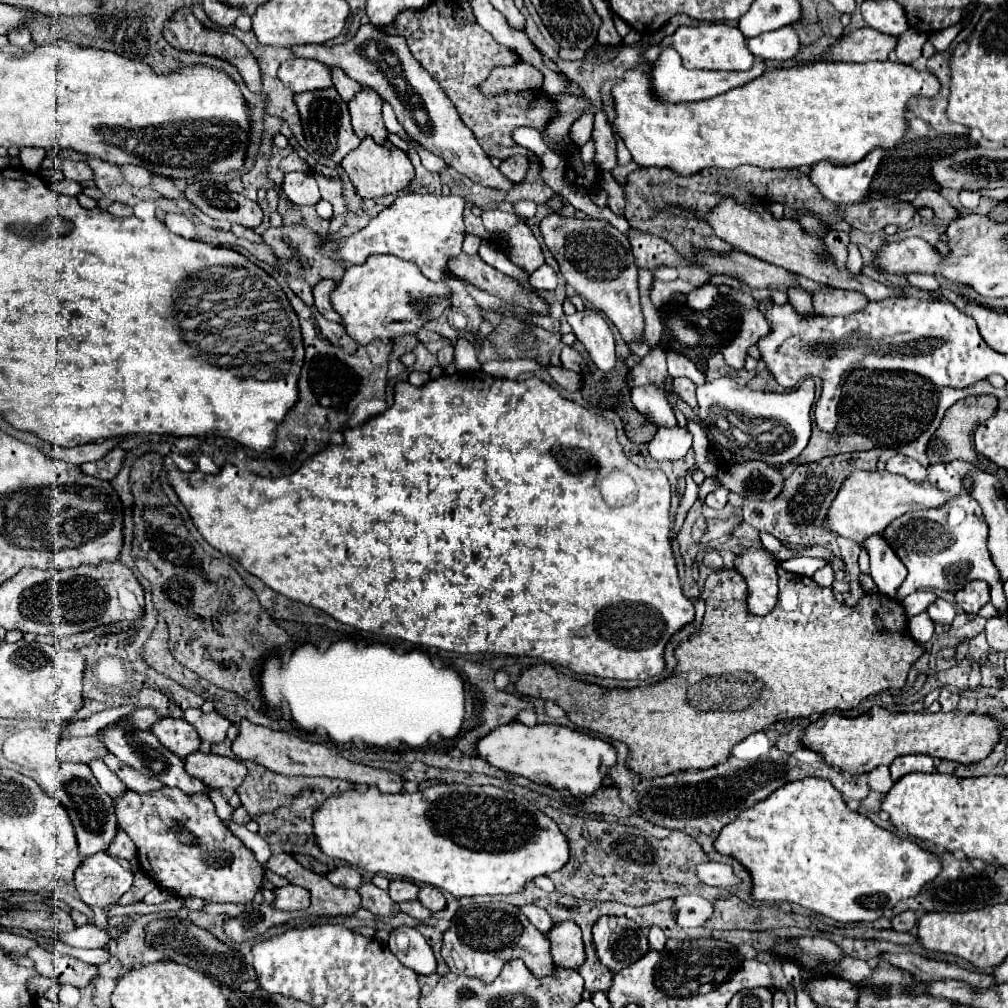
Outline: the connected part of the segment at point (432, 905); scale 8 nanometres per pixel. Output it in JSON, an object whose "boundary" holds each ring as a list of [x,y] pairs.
{"boundary":[[[426,885],[426,887],[420,889],[418,901],[420,901],[426,909],[430,909],[430,911],[440,911],[440,909],[444,909],[444,905],[446,905],[446,899],[444,899],[442,891],[436,889],[436,887],[430,887],[430,885]]]}

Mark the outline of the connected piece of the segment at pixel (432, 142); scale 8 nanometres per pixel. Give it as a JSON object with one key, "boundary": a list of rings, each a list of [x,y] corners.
{"boundary":[[[362,25],[358,33],[342,45],[292,47],[292,51],[296,57],[318,59],[328,67],[340,65],[350,79],[358,81],[360,85],[372,87],[376,93],[380,93],[384,101],[388,101],[394,107],[398,121],[404,125],[406,133],[414,141],[418,141],[420,145],[442,157],[450,167],[466,175],[470,181],[500,191],[510,191],[514,187],[514,183],[490,163],[490,157],[484,153],[480,143],[476,143],[472,131],[462,123],[448,95],[444,95],[444,89],[436,83],[436,79],[428,75],[428,71],[424,71],[424,67],[420,67],[414,55],[408,51],[408,45],[402,37],[382,35],[378,27]]]}

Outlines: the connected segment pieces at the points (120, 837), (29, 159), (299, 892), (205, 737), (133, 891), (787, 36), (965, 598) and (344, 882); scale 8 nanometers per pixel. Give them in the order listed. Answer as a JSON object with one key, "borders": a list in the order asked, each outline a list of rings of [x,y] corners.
{"borders":[[[[118,827],[116,839],[110,843],[108,853],[110,853],[110,855],[116,855],[116,857],[120,857],[120,859],[132,859],[132,857],[136,857],[136,845],[134,845],[132,839],[128,839],[128,835]]],[[[24,147],[20,149],[20,161],[22,161],[22,167],[28,169],[28,171],[40,171],[40,163],[42,159],[46,157],[46,151],[44,149],[32,149],[32,147]]],[[[298,885],[278,887],[272,893],[274,893],[272,905],[280,911],[304,911],[310,905],[310,893]]],[[[188,709],[184,713],[184,719],[194,725],[202,741],[208,743],[220,743],[226,739],[226,731],[232,725],[224,715],[212,711],[212,713],[202,713],[200,709]]],[[[136,871],[134,873],[134,885],[130,887],[130,891],[126,891],[120,897],[120,905],[128,905],[128,903],[134,903],[134,901],[140,901],[144,895],[152,891],[156,886],[156,882],[153,879],[148,879],[148,875],[144,875],[144,871]]],[[[782,27],[780,31],[770,31],[770,33],[748,39],[748,49],[762,59],[786,61],[798,53],[800,43],[792,27]]],[[[984,581],[968,583],[964,589],[960,589],[956,593],[956,603],[968,615],[976,615],[980,611],[980,607],[990,603],[990,587],[988,587],[988,583],[984,583]]],[[[336,867],[334,871],[326,873],[326,879],[338,887],[348,887],[348,889],[356,889],[362,883],[362,875],[352,867]]]]}

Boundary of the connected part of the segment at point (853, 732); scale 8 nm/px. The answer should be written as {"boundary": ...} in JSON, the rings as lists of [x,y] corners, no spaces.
{"boundary":[[[872,707],[868,713],[860,715],[860,717],[844,717],[844,715],[824,715],[822,719],[818,719],[816,723],[810,723],[804,731],[804,745],[816,753],[822,753],[828,765],[840,767],[842,771],[848,771],[852,775],[860,775],[860,773],[870,773],[874,767],[880,765],[890,765],[896,757],[900,755],[910,755],[910,753],[924,753],[930,757],[938,757],[938,759],[948,759],[948,761],[956,761],[956,763],[976,763],[986,759],[994,745],[1000,743],[1004,735],[1004,725],[982,713],[931,713],[924,712],[892,712],[882,709],[882,707]]]}

